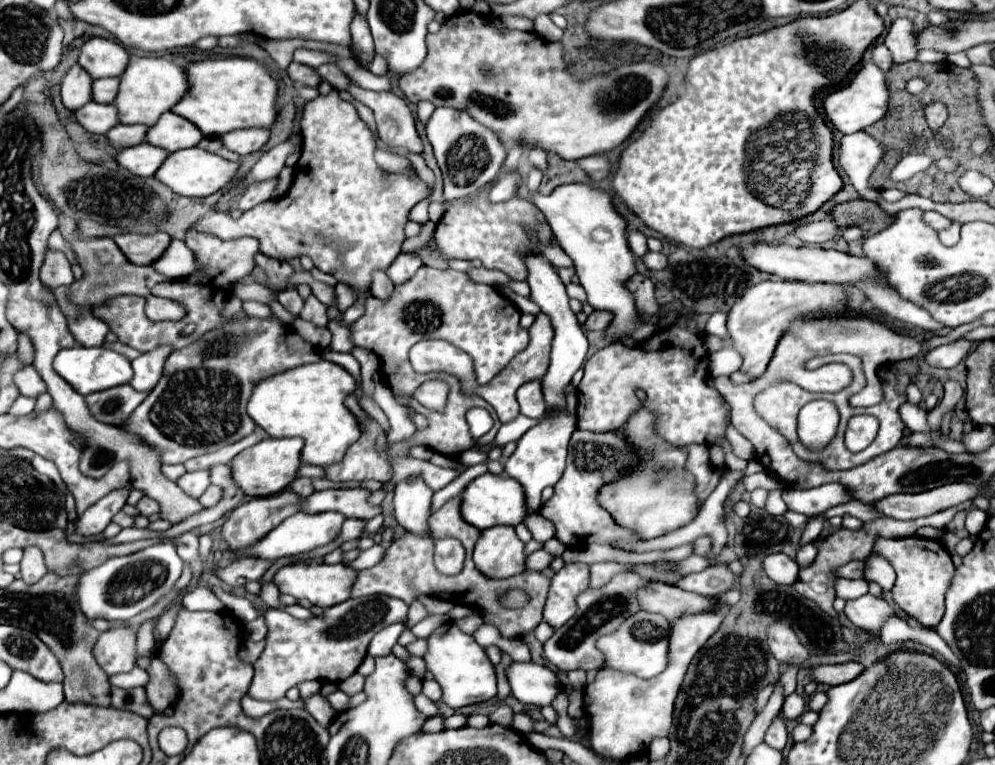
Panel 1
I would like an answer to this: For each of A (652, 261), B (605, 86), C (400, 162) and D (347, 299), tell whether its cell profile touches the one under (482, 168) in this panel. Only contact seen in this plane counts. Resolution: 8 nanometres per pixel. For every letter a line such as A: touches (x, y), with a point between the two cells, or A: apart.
A: apart
B: touches (476, 120)
C: apart
D: apart

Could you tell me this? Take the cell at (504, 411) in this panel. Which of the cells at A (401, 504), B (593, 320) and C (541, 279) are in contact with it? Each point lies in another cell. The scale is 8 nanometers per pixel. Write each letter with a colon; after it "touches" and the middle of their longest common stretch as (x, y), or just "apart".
A: apart
B: apart
C: touches (551, 342)

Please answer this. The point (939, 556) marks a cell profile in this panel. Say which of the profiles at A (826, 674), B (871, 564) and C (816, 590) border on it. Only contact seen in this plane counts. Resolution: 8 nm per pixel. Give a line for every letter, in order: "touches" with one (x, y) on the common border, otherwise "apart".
A: apart
B: touches (891, 567)
C: touches (889, 537)

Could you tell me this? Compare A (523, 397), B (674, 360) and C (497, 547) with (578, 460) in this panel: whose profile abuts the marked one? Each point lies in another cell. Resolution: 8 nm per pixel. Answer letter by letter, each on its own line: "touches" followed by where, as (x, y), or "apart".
A: apart
B: touches (600, 432)
C: apart

